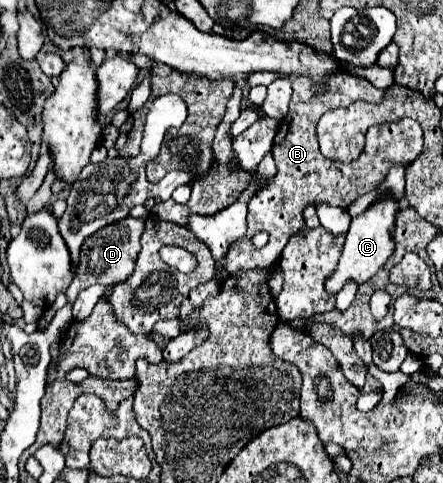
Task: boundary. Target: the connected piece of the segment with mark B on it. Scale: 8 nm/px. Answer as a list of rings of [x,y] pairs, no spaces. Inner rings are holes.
[[[349,74],[349,78],[341,78],[337,86],[341,86],[337,94],[333,94],[333,90],[329,90],[329,94],[317,94],[317,90],[313,90],[313,86],[305,82],[305,78],[293,78],[293,98],[289,104],[289,128],[287,128],[287,134],[273,144],[273,160],[277,166],[277,174],[269,180],[265,188],[261,188],[249,200],[247,238],[251,238],[259,230],[267,230],[269,244],[261,250],[255,250],[251,240],[237,240],[229,248],[225,262],[217,262],[217,270],[221,266],[225,266],[229,274],[241,274],[249,270],[267,270],[281,256],[287,240],[297,232],[301,232],[301,228],[305,228],[303,210],[307,206],[329,204],[329,206],[347,208],[355,198],[375,190],[375,186],[379,186],[387,178],[387,172],[393,164],[411,164],[421,154],[423,132],[419,122],[413,118],[401,118],[395,122],[371,126],[367,130],[365,148],[357,160],[343,164],[343,162],[325,158],[319,150],[317,132],[315,132],[319,118],[329,110],[345,108],[357,100],[379,104],[385,96],[385,90],[373,86],[367,78],[355,76],[355,74]]]

